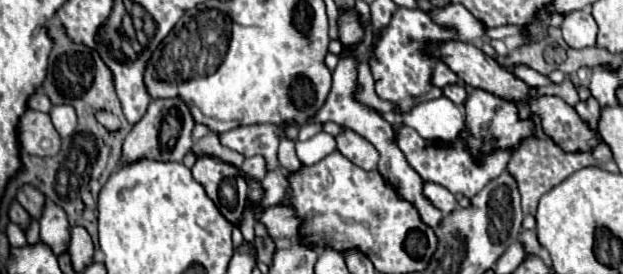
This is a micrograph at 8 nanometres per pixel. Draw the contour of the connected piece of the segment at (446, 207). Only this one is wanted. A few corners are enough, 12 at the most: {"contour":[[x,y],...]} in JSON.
{"contour":[[423,181],[423,197],[443,215],[457,207],[455,197],[439,183]]}

